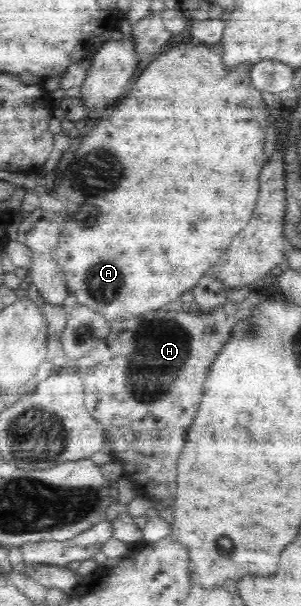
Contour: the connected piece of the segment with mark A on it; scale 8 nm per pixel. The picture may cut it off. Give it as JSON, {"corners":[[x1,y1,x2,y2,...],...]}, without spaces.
{"corners":[[194,42,177,45,168,50,166,54,158,56,138,76,134,88,120,102,120,106,113,105,111,108,114,110,110,112,110,116,94,125,80,142,79,148,74,153,74,158,63,171,62,178,58,180,56,188,49,191,52,198,44,196,44,208,48,208,48,204,52,200,52,204,56,204,56,212,60,214,60,234,58,235,58,248,56,248,56,261,64,271,69,294,76,296,76,302,80,306,94,310,102,314,109,322,114,323,118,319,141,316,150,310,161,310,162,306,166,308,168,302,180,299,182,294,192,290,198,284,198,280,210,270,210,266,220,260,220,256,228,250,234,236,252,218,252,210,254,210,258,194,260,194,258,192,258,188,260,188,258,176,260,176,264,162,275,151,277,134,275,133,275,123,269,122,269,114,262,94,252,84,251,66,242,64,234,66,232,70,226,70,222,54,218,48]]}

